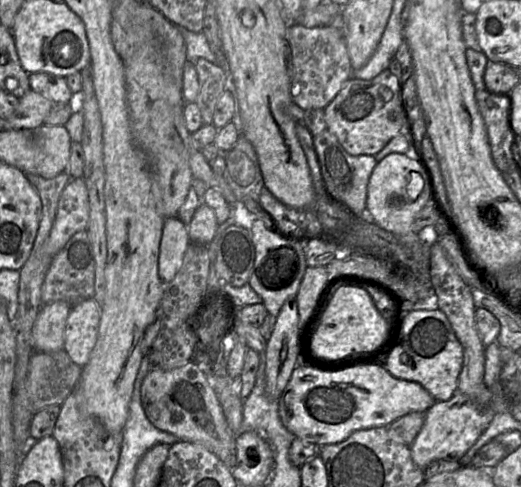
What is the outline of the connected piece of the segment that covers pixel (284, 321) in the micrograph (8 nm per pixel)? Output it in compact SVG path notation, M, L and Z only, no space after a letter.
M294 297L282 305L265 350L265 391L270 399L279 399L299 363L298 331L298 307Z

